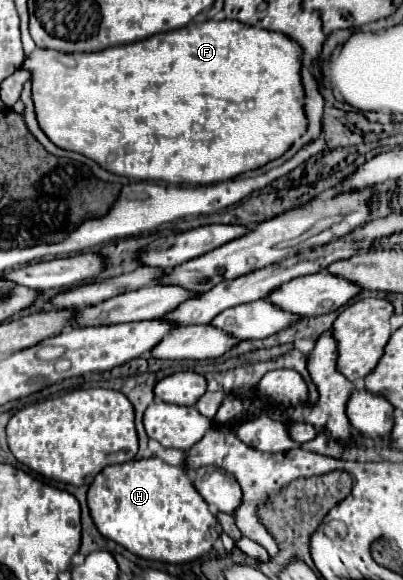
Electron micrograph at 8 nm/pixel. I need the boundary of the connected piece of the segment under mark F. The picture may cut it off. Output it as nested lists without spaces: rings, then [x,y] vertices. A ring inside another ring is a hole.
[[[204,21],[204,23],[190,23],[184,29],[172,31],[172,33],[160,33],[136,43],[128,45],[116,45],[94,53],[72,53],[64,55],[60,51],[32,51],[24,59],[24,69],[32,71],[32,99],[36,105],[38,123],[44,129],[44,133],[62,149],[78,151],[94,161],[98,161],[102,167],[116,175],[124,175],[138,181],[164,181],[172,185],[190,183],[190,185],[210,185],[228,181],[240,173],[254,171],[278,157],[282,157],[300,135],[306,131],[306,113],[304,113],[304,85],[300,79],[302,69],[302,49],[294,39],[290,39],[284,33],[268,31],[268,29],[256,29],[246,23],[238,21]]]

